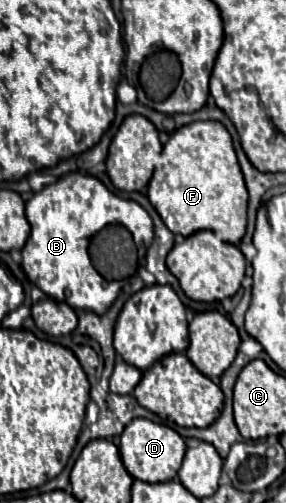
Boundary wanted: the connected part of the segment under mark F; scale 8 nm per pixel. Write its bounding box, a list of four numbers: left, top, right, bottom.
[132,121,248,245]

